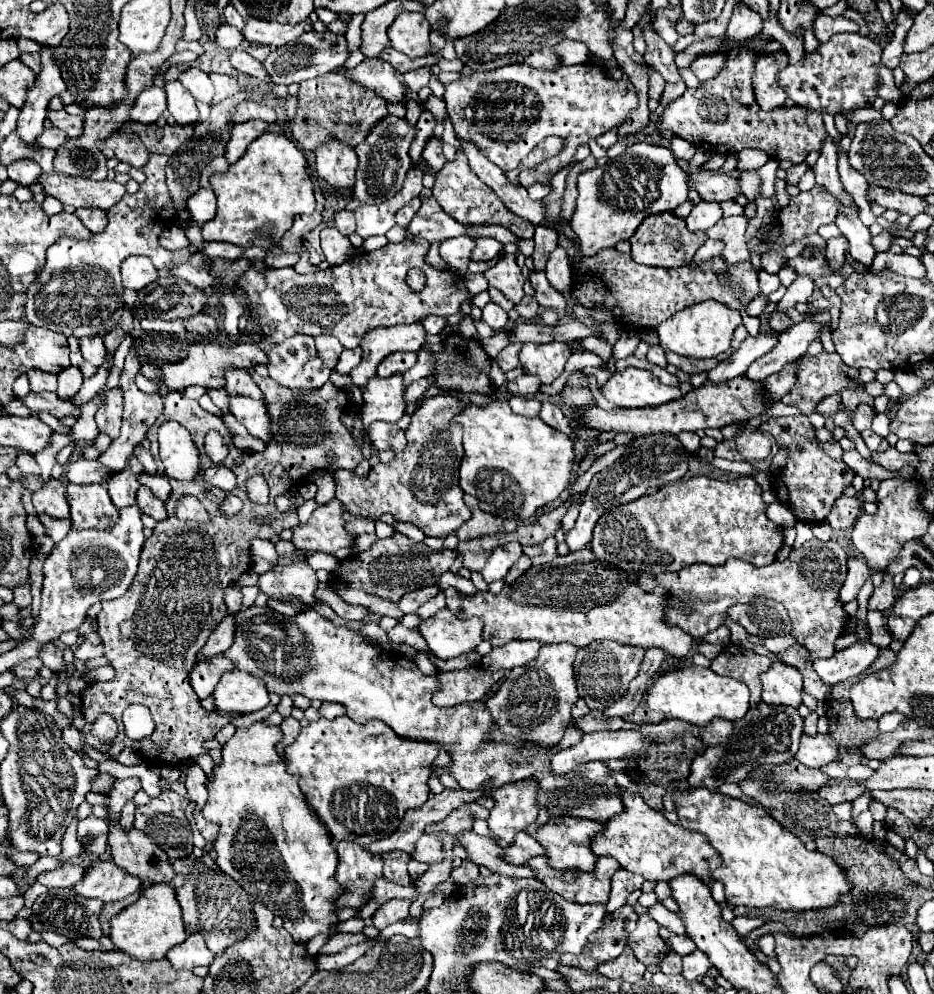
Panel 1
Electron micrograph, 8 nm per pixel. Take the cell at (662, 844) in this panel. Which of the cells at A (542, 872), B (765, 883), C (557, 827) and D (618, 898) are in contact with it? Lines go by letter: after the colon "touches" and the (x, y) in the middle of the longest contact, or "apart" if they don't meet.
A: touches (611, 857)
B: touches (709, 844)
C: touches (595, 836)
D: touches (633, 872)

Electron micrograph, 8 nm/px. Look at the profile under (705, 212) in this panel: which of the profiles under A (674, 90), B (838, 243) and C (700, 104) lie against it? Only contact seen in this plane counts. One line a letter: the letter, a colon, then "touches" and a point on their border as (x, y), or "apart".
A: apart
B: apart
C: apart

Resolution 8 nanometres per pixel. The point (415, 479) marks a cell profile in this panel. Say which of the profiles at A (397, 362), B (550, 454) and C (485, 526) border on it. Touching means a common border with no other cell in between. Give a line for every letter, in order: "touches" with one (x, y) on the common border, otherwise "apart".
A: apart
B: touches (462, 446)
C: touches (469, 515)

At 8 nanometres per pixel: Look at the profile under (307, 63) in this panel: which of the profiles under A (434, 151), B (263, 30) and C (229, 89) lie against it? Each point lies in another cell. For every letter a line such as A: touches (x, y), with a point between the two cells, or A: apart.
A: apart
B: touches (297, 37)
C: apart

